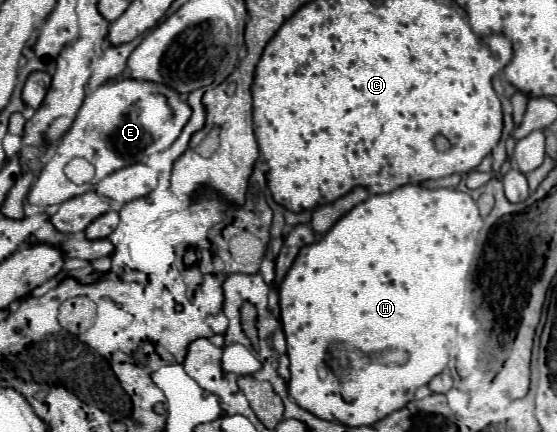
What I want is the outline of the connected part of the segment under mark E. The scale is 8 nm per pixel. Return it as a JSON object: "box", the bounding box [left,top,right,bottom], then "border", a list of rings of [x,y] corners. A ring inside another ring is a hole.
{"box":[28,76,192,208],"border":[[[120,76],[104,82],[98,90],[86,96],[82,108],[78,110],[76,120],[72,122],[68,132],[60,138],[56,152],[46,162],[36,184],[28,192],[28,202],[46,208],[50,204],[62,204],[78,194],[84,194],[86,190],[90,190],[88,186],[98,184],[104,176],[120,168],[132,166],[140,162],[144,156],[166,150],[180,136],[190,116],[192,116],[190,104],[184,102],[180,94],[168,86],[148,80],[136,80],[130,76]],[[76,156],[82,156],[92,166],[96,166],[96,176],[92,178],[90,184],[82,188],[70,182],[62,172],[62,168]]]}

